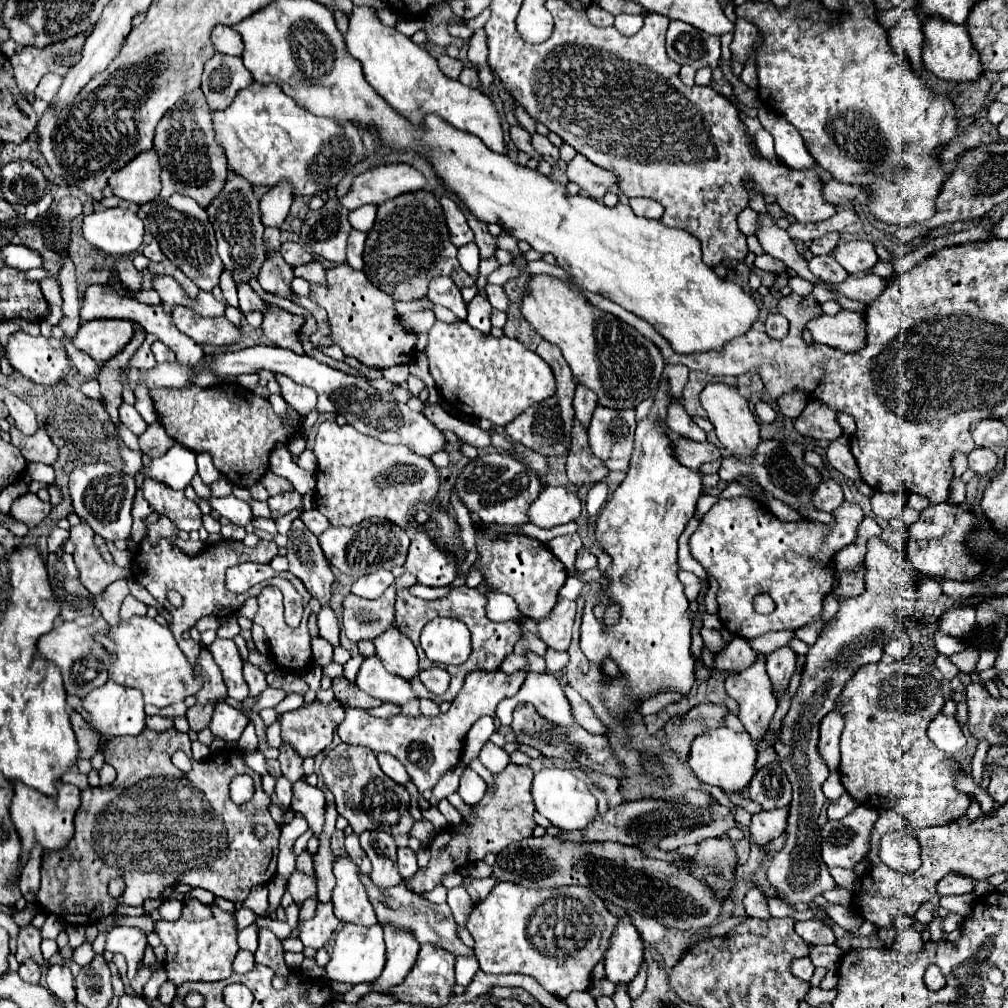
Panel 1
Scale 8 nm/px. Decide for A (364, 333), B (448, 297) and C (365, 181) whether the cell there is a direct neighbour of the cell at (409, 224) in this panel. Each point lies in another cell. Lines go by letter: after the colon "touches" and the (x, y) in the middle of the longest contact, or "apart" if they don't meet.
A: touches (377, 286)
B: touches (442, 276)
C: touches (401, 194)

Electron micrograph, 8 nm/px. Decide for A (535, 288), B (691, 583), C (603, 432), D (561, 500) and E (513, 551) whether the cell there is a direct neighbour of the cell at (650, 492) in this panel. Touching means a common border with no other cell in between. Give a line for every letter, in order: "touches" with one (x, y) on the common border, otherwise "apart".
A: touches (657, 386)
B: touches (683, 588)
C: touches (633, 441)
D: apart
E: apart

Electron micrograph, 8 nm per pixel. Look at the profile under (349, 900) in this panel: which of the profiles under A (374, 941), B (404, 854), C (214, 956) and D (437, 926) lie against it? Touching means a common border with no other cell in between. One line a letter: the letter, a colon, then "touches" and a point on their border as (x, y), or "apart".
A: touches (361, 924)
B: apart
C: apart
D: touches (369, 899)

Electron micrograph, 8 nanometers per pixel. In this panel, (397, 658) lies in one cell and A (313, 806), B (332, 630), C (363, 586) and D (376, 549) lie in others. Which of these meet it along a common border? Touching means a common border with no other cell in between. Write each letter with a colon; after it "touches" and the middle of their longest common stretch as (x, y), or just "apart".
A: apart
B: apart
C: apart
D: apart

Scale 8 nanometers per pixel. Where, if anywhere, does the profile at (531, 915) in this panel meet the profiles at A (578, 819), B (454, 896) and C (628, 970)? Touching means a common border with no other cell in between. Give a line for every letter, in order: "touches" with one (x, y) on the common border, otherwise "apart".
A: apart
B: touches (470, 915)
C: touches (608, 938)

